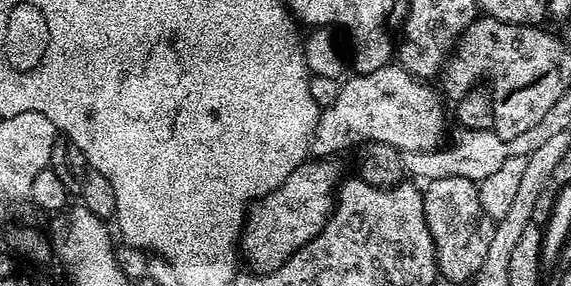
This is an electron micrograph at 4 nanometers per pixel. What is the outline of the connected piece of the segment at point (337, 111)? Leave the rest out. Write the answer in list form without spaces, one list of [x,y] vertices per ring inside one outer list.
[[[394,62],[373,73],[353,77],[341,83],[343,86],[332,104],[319,113],[318,129],[310,141],[309,153],[313,157],[327,159],[334,152],[342,152],[360,142],[378,142],[380,146],[392,146],[406,154],[439,149],[446,116],[431,85]]]

